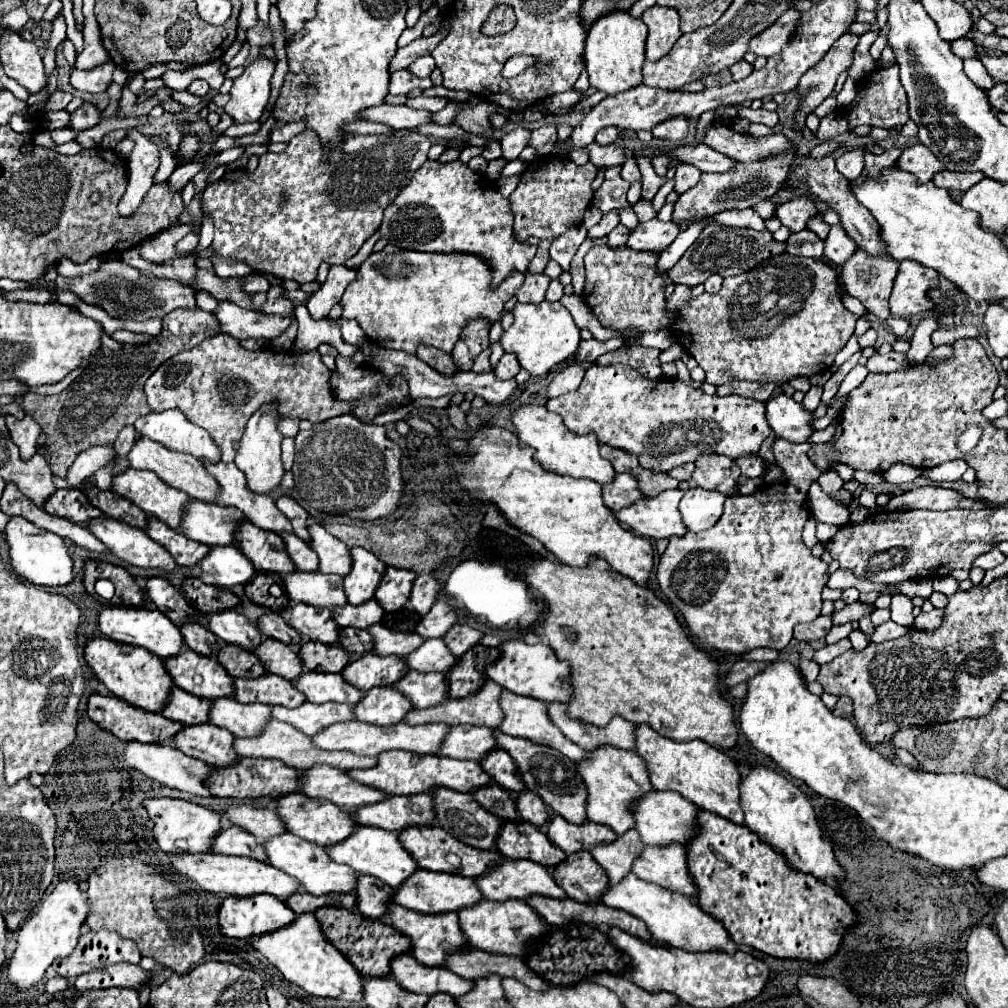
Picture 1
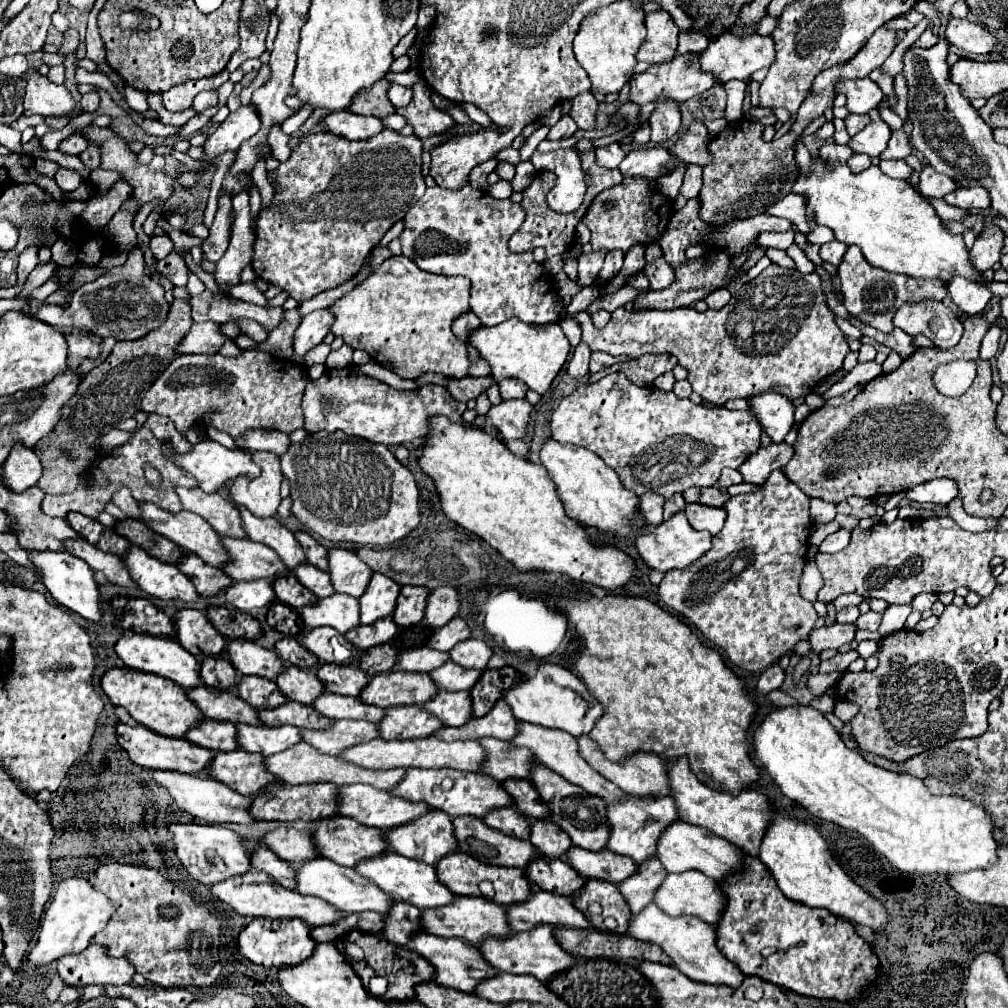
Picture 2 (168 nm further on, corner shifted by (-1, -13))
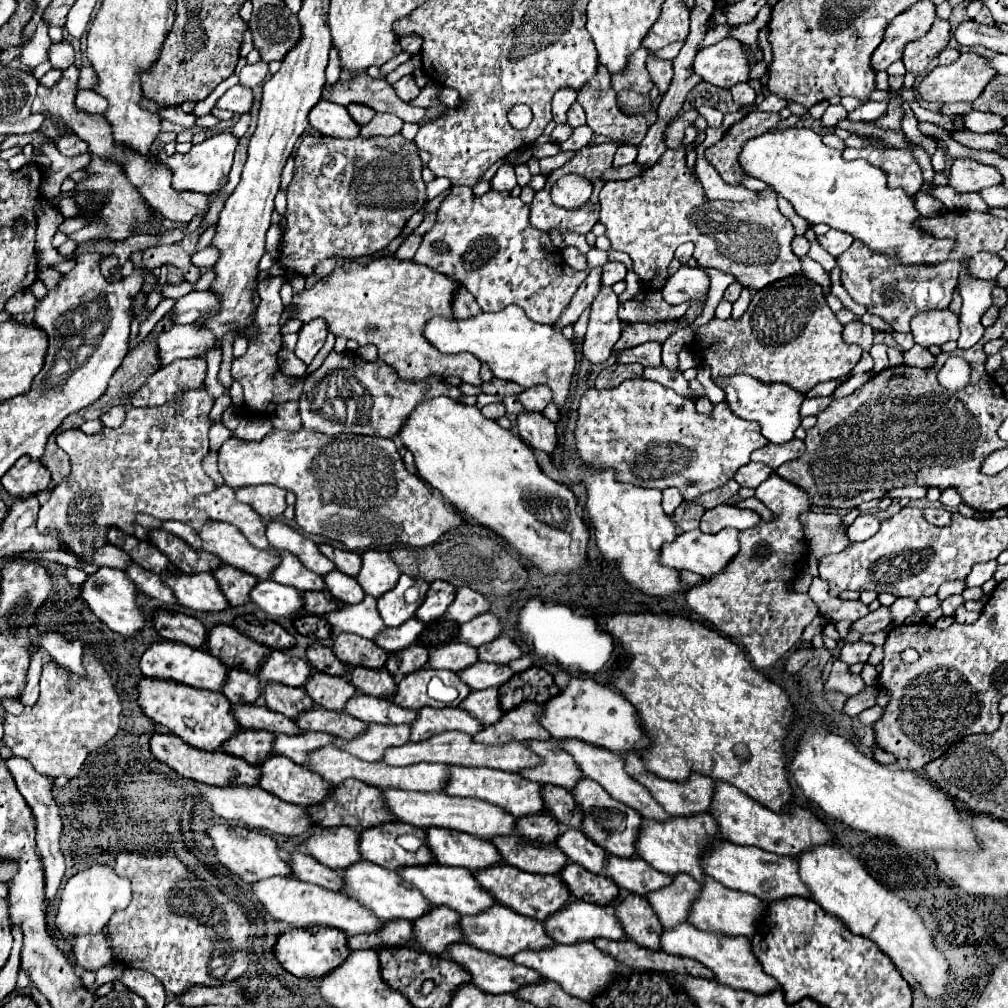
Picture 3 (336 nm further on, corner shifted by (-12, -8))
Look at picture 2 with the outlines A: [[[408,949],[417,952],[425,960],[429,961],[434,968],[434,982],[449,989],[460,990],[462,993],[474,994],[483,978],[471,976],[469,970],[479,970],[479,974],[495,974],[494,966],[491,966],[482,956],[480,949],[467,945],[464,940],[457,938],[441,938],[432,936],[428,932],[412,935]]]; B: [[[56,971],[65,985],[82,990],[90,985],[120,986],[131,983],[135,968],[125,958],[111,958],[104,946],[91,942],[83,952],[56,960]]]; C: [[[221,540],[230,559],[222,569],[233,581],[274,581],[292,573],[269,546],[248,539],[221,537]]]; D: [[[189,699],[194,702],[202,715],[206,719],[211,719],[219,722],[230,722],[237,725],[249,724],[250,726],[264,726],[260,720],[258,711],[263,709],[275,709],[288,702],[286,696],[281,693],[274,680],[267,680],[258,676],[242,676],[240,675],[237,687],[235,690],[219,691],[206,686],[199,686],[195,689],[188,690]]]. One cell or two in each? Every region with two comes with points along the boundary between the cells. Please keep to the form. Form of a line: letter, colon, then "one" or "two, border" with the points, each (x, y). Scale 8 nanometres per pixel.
A: one
B: one
C: one
D: two, border (234, 691), (246, 701), (257, 711)

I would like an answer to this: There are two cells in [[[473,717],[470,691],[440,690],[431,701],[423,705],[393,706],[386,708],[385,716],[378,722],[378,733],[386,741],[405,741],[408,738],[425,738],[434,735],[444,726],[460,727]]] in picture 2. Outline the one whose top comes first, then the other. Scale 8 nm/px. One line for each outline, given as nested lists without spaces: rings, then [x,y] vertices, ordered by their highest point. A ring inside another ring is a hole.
[[[440,690],[431,701],[422,705],[435,714],[444,726],[460,727],[473,717],[470,691]]]
[[[422,705],[393,706],[386,708],[385,716],[378,722],[378,733],[386,741],[405,741],[432,736],[443,727],[439,718]]]

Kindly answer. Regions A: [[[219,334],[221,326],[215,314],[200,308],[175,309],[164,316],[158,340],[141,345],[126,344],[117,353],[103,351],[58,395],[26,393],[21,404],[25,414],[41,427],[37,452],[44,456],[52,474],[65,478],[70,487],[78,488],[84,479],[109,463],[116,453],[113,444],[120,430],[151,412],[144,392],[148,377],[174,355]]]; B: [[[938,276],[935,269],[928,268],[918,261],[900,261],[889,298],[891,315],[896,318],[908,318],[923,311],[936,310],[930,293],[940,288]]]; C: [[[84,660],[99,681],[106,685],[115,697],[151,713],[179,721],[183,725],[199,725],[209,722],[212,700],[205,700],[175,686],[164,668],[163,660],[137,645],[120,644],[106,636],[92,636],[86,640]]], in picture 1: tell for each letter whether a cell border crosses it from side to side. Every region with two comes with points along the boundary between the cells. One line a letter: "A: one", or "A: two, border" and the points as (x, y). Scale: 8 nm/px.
A: two, border (112, 446), (89, 446), (72, 461), (65, 472), (65, 477)
B: one
C: two, border (175, 686), (169, 691), (159, 712)

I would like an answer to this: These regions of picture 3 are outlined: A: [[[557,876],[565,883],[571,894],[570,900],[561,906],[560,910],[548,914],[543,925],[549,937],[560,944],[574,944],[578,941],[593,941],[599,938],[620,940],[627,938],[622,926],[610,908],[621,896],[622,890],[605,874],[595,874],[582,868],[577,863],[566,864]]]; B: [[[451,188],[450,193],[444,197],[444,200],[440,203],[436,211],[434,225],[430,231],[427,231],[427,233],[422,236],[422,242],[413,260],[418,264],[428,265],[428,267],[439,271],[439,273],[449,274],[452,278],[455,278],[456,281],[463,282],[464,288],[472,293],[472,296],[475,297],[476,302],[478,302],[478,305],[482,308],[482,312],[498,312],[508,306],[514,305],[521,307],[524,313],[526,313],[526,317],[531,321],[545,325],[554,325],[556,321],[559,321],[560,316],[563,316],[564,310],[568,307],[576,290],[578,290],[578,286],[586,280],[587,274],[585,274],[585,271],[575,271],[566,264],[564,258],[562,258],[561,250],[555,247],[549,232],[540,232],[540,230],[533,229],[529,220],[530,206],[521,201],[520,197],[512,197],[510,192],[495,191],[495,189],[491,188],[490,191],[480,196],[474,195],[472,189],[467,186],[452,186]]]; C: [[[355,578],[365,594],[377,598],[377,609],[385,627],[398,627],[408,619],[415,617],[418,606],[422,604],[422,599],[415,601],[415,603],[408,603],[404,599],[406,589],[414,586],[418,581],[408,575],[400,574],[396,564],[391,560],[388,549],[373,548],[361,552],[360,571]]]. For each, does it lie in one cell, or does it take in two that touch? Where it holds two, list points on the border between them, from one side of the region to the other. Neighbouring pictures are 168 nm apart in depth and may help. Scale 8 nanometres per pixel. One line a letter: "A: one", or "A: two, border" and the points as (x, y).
A: two, border (571, 898), (575, 897), (609, 907)
B: one
C: two, border (401, 574), (395, 584), (377, 598)

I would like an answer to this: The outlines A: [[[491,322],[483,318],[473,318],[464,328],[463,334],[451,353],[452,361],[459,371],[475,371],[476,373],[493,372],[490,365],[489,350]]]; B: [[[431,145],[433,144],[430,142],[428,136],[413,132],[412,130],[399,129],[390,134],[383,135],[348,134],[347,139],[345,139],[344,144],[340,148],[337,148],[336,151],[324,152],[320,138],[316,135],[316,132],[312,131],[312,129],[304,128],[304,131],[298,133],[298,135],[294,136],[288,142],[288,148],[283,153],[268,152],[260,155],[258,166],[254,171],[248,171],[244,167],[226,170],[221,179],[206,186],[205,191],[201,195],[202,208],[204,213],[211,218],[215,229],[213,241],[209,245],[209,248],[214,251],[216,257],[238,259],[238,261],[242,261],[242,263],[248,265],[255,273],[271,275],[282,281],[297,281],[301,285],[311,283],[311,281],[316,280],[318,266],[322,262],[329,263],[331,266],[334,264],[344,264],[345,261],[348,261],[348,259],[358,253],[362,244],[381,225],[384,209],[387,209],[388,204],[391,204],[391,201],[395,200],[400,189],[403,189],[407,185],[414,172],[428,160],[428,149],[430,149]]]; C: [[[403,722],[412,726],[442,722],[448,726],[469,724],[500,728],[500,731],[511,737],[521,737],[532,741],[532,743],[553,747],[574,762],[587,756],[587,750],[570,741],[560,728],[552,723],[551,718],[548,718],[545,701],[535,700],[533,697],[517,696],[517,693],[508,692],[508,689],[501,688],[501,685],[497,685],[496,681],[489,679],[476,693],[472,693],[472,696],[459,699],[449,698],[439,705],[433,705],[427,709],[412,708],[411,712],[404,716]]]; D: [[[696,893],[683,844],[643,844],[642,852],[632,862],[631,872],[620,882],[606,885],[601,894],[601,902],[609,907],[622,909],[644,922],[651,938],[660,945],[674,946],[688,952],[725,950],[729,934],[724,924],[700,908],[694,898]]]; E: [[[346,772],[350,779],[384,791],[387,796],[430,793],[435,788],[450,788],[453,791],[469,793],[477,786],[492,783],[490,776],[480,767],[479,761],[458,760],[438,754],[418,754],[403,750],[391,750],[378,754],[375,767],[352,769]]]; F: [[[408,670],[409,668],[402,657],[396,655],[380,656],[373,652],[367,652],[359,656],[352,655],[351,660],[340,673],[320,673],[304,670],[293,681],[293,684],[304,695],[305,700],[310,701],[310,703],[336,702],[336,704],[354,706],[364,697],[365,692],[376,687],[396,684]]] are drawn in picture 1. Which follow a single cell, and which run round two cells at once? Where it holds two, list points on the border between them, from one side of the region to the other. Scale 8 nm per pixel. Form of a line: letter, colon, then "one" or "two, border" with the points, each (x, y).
A: two, border (488, 348), (473, 361), (471, 370)
B: one
C: two, border (502, 688), (498, 698), (499, 707), (503, 712), (499, 727)
D: two, border (630, 872), (669, 890), (676, 890), (693, 897)
E: one
F: two, border (339, 674), (352, 684), (364, 692)

